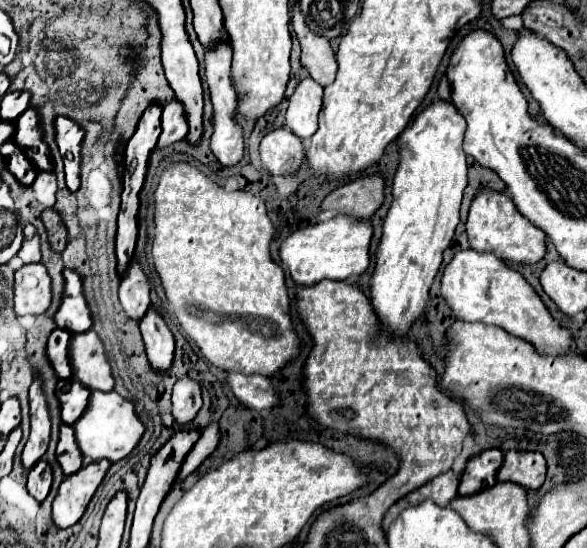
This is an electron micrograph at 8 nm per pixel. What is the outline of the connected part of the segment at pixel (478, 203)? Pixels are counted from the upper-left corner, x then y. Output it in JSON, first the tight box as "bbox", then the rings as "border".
{"bbox":[465,190,545,264],"border":[[[479,190],[471,202],[469,216],[465,222],[469,244],[477,252],[491,252],[501,260],[521,262],[521,264],[535,264],[545,254],[545,234],[533,226],[521,212],[517,210],[515,202],[505,196],[503,192],[495,190]]]}

